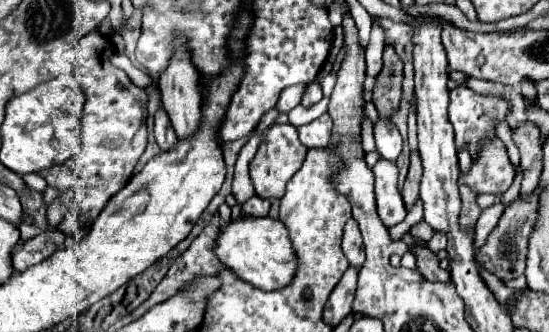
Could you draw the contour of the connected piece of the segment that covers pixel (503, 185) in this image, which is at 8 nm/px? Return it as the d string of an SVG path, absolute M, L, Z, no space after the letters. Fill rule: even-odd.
M500 140L482 142L482 158L472 162L470 174L462 174L460 182L468 184L476 194L502 194L510 188L514 168Z

